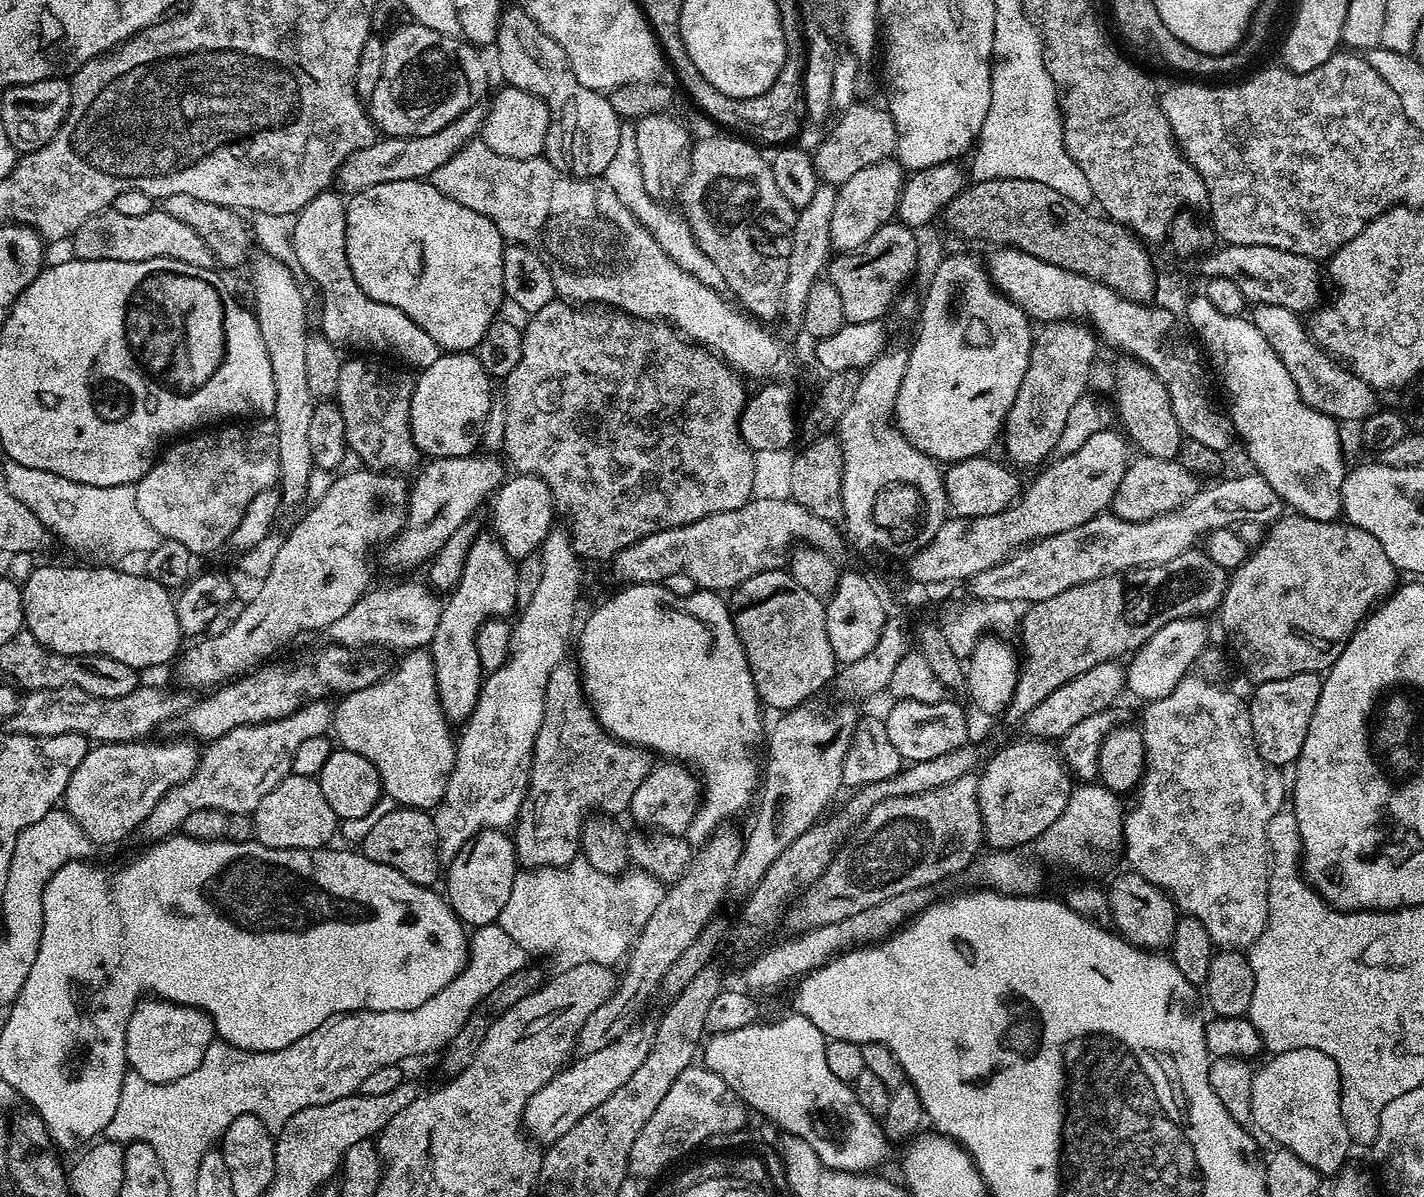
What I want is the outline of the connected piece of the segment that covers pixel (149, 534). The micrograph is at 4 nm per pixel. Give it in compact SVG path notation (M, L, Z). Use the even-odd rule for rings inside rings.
M5 459L3 463L2 475L6 478L10 494L14 494L22 506L30 506L30 510L44 523L49 533L55 539L57 536L65 540L70 547L85 548L88 552L96 552L101 548L104 552L128 556L131 552L153 552L160 545L162 537L158 530L154 530L154 526L142 518L142 510L138 510L133 485L86 486L46 470L22 466L22 462Z

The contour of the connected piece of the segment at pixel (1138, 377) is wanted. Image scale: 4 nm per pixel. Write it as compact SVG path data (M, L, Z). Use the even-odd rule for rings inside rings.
M1120 358L1120 361L1116 364L1116 412L1120 415L1121 422L1124 423L1125 429L1123 428L1123 431L1126 433L1127 439L1133 445L1136 443L1143 455L1162 458L1163 460L1174 460L1179 457L1182 433L1179 428L1178 418L1174 418L1170 394L1166 390L1164 383L1146 365L1141 364L1139 360Z

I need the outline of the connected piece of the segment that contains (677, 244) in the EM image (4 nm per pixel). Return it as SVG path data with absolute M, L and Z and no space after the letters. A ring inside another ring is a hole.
M621 123L618 151L615 152L614 159L610 161L610 166L606 166L602 180L610 186L610 190L614 190L614 194L618 194L622 206L626 206L626 210L630 210L634 218L638 218L642 227L655 238L660 249L675 264L682 266L682 270L686 270L694 278L698 278L698 282L702 282L716 292L721 293L727 289L722 270L718 270L718 266L714 266L714 262L710 262L710 258L702 254L702 250L696 244L696 239L692 236L687 220L679 215L674 216L670 209L664 208L668 206L656 200L649 190L646 190L642 180L642 166L639 165L635 130L631 123Z

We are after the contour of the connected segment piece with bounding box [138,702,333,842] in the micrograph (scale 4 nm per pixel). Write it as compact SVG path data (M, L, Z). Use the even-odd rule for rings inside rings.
M324 702L305 704L288 716L261 724L238 726L222 734L222 738L211 741L203 749L196 773L165 794L162 802L154 806L152 813L140 825L139 835L144 835L148 842L166 840L183 829L186 818L190 818L194 810L218 810L229 814L255 812L258 802L262 802L262 798L266 798L266 794L270 794L270 790L291 773L298 746L302 746L306 738L318 738L331 729L333 709L326 705Z

